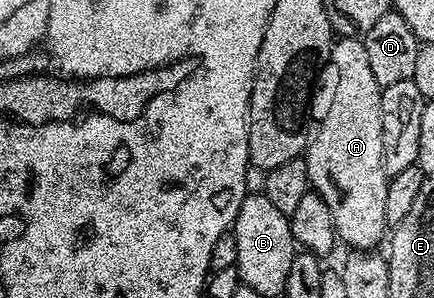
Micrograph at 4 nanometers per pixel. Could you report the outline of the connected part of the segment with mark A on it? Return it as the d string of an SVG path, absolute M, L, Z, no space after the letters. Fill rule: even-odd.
M337 38L332 44L330 67L331 70L336 70L336 88L333 89L332 100L328 103L328 112L325 113L316 136L313 134L309 138L302 157L306 161L311 190L317 191L322 201L326 201L339 242L349 243L352 249L372 249L375 248L372 246L386 235L386 189L390 178L382 165L382 88L378 81L374 81L363 38Z

